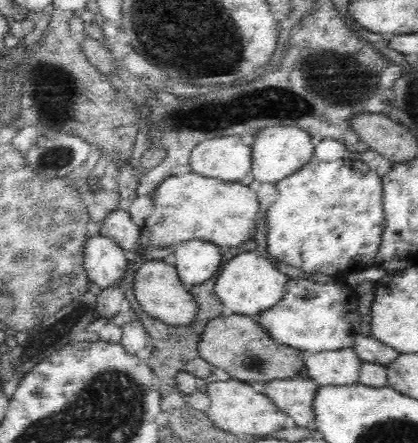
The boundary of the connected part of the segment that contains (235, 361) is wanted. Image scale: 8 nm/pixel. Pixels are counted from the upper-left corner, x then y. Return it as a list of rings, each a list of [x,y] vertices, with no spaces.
[[[231,314],[210,318],[198,344],[200,358],[208,364],[227,371],[232,378],[243,382],[260,381],[267,384],[272,380],[305,376],[302,349],[284,345],[272,337],[256,317]]]

